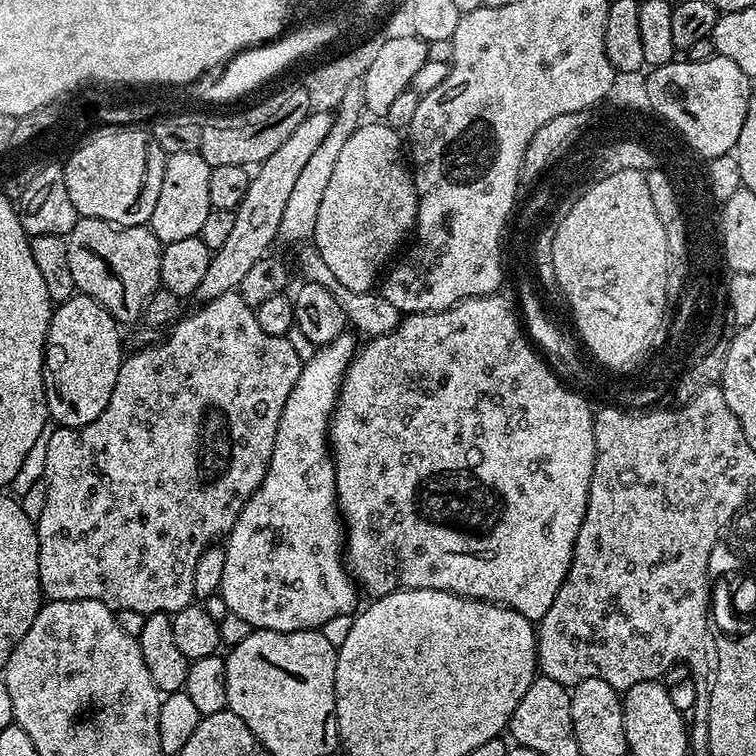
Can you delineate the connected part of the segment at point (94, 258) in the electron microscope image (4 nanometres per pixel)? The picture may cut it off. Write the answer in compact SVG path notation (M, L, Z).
M80 216L66 239L70 250L70 274L74 274L77 293L94 298L94 302L102 305L121 325L127 326L135 320L139 321L144 315L146 302L161 287L162 245L159 238L152 233L151 227L139 224L122 228L105 220Z

